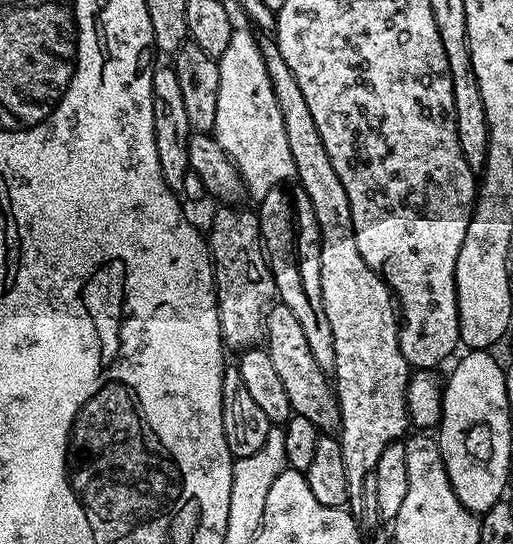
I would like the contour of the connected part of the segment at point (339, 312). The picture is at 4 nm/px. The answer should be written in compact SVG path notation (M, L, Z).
M268 42L268 45L265 43L262 51L268 77L274 86L274 98L278 98L278 110L282 110L282 122L286 126L286 142L290 142L290 158L294 158L296 167L295 179L300 180L301 186L304 187L303 199L314 214L320 231L318 247L321 306L322 315L326 318L326 322L330 322L330 330L334 334L334 375L336 375L334 389L341 412L338 439L342 446L342 462L346 466L347 503L359 505L364 499L366 478L372 474L378 458L382 458L382 450L397 443L409 431L410 366L406 358L402 358L398 312L394 307L393 293L385 284L383 276L370 266L366 266L366 262L362 262L362 254L358 254L358 242L354 238L354 218L350 214L350 198L346 198L342 178L338 178L338 173L330 162L330 154L326 154L326 146L322 146L322 134L318 134L318 126L314 126L310 110L306 110L306 102L298 90L298 82L294 82L286 62L282 62L282 54L276 49L275 43Z

